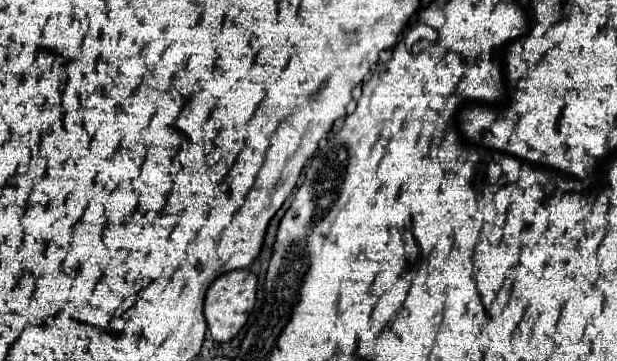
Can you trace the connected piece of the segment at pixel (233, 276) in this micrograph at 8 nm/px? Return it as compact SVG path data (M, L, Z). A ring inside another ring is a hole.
M232 270L212 282L212 286L206 292L204 316L214 340L218 342L230 340L242 330L242 326L248 322L250 312L256 304L256 290L258 290L258 278L250 270Z

